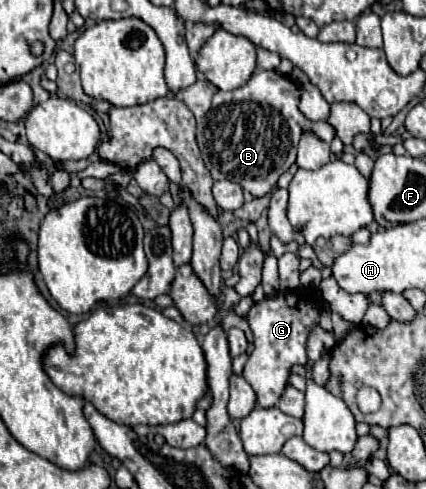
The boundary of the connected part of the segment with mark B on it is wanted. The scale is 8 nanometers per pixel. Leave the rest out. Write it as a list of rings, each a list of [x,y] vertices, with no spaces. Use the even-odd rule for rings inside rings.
[[[255,70],[251,80],[243,88],[229,90],[229,92],[219,90],[217,86],[213,86],[207,80],[197,80],[193,86],[177,92],[175,96],[181,102],[185,102],[185,106],[195,114],[197,144],[201,148],[203,160],[205,160],[213,180],[237,182],[257,198],[267,196],[273,190],[273,186],[277,184],[279,176],[283,172],[287,172],[291,164],[295,164],[297,144],[299,144],[303,130],[315,132],[327,144],[335,138],[335,130],[333,130],[333,126],[329,126],[327,120],[311,122],[301,114],[301,110],[299,110],[299,98],[301,98],[299,86],[275,70]]]

